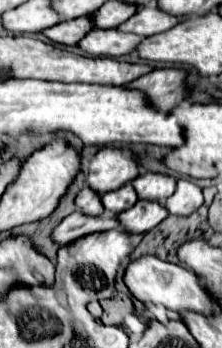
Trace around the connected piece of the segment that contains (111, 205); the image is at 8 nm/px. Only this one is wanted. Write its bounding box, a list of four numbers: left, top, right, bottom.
[102,183,138,215]

